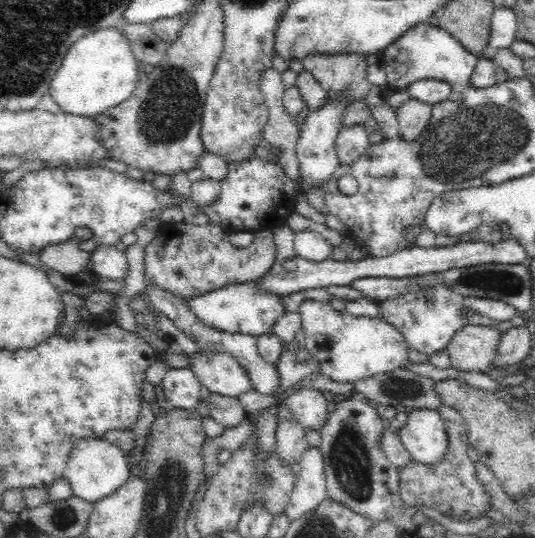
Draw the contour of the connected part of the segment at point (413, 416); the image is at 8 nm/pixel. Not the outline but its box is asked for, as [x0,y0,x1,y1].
[398,410,446,464]

